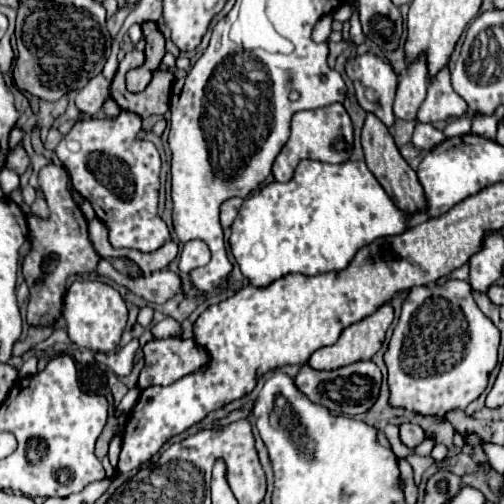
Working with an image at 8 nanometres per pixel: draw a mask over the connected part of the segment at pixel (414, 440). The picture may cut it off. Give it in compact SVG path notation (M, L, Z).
M401 424L399 426L399 438L409 448L419 446L423 442L423 436L425 436L425 432L419 424Z

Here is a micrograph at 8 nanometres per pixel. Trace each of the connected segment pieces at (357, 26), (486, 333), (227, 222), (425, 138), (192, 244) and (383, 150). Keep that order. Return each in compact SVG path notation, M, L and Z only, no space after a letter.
M352 5L351 8L353 10L353 14L349 21L351 24L350 25L350 39L356 45L359 45L365 41L366 36L363 34L361 23L359 20L359 14L358 14L356 7L354 5Z
M447 280L435 286L411 288L403 302L401 318L393 330L389 350L385 352L385 364L389 370L389 402L395 408L407 408L423 416L443 416L449 410L465 408L487 386L489 372L497 366L499 330L479 310L473 300L471 284L465 280Z
M231 198L231 200L223 202L223 208L221 208L221 224L223 224L223 228L229 228L233 224L241 204L243 204L241 198Z
M425 122L415 124L413 144L415 144L419 150L431 150L433 146L437 146L445 139L445 135L436 128L433 128L431 124L425 124Z
M189 240L183 246L183 252L179 256L179 270L191 272L193 268L201 268L211 260L211 252L203 240Z
M367 114L365 124L363 124L363 132L361 132L361 144L363 144L363 152L365 152L365 162L367 168L373 172L373 176L379 180L379 184L385 188L385 192L393 198L393 202L405 210L405 212L421 212L425 210L425 198L423 198L423 188L417 180L415 170L405 162L405 158L399 154L399 148L395 146L393 136L389 134L389 128L373 114Z

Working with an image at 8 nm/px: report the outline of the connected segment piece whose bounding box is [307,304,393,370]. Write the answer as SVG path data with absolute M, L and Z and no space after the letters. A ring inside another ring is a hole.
M383 304L383 308L379 308L375 314L363 318L359 324L351 324L351 328L345 328L333 346L313 352L307 364L315 370L337 370L359 360L371 360L381 348L391 322L393 308Z

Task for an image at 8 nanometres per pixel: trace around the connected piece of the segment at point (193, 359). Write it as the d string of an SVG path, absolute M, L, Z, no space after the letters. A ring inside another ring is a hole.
M151 340L143 348L145 368L139 376L139 390L161 384L169 386L175 380L195 374L211 362L209 352L195 340Z

